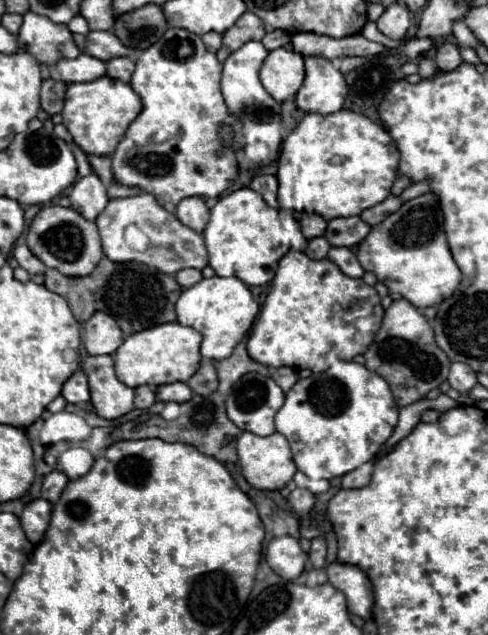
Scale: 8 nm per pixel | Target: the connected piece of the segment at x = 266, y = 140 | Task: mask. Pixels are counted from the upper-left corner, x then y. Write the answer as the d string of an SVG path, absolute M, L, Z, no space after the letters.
M248 41L248 45L242 45L238 51L230 53L228 59L224 61L224 71L222 71L222 95L224 95L224 101L228 105L228 109L242 119L244 127L238 135L232 135L230 129L224 125L222 127L222 139L228 143L228 141L236 141L240 147L244 145L252 145L256 141L268 145L270 149L270 161L276 161L278 157L278 147L282 143L282 137L280 137L280 103L274 101L266 89L262 87L260 83L260 77L258 77L258 71L264 63L268 55L268 49L264 49L264 45L260 41Z

